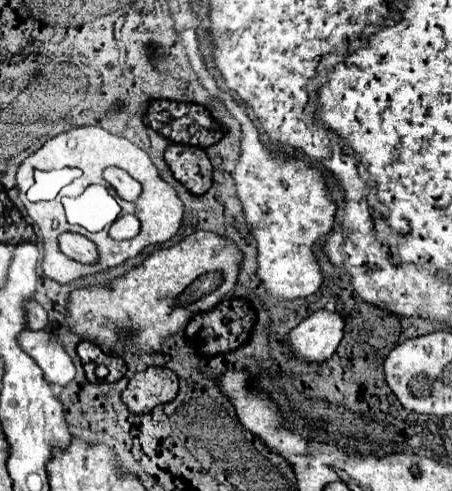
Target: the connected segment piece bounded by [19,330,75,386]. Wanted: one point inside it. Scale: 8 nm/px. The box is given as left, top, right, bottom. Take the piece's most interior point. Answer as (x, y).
(50, 355)

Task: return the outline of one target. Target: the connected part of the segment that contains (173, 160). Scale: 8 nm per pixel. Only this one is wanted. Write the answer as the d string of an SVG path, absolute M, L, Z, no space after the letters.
M171 144L165 152L165 160L173 172L173 176L195 196L205 194L211 184L211 162L201 148L191 148L183 144Z

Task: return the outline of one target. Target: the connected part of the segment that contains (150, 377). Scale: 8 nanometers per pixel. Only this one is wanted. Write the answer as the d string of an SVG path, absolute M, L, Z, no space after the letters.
M151 366L137 372L123 390L123 402L133 414L143 414L159 404L171 402L179 392L177 374L165 366Z

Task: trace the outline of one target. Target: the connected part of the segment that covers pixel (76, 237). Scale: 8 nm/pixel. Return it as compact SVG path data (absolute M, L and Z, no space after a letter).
M67 232L67 234L59 236L59 246L65 252L65 256L69 256L71 260L77 260L81 264L95 264L99 260L97 246L81 234Z

